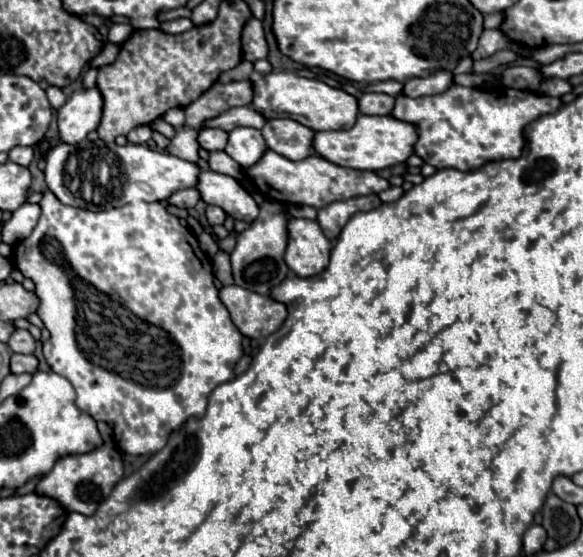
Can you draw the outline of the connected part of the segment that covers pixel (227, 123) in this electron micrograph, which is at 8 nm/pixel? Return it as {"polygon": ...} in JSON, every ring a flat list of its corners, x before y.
{"polygon":[[238,106,238,108,230,108,228,112,220,114,218,118,210,120,210,126,214,128,224,128,226,132,230,132,232,128,238,126,252,126,252,128,262,128,266,124,266,116,262,112,258,112,256,108,248,106]]}

